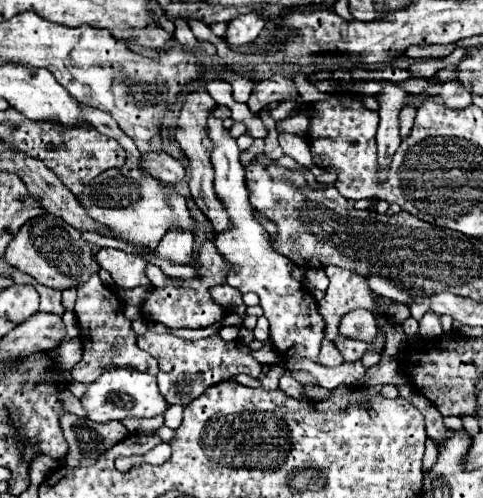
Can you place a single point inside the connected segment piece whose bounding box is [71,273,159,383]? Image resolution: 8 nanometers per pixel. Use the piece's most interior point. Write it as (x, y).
(107, 337)

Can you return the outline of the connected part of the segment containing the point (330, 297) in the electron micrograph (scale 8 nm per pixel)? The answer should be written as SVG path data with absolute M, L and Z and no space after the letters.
M325 267L325 273L331 283L325 297L319 301L319 313L325 319L325 337L331 341L331 335L339 333L337 327L341 315L355 309L355 305L373 311L376 303L368 283L361 275L339 267Z

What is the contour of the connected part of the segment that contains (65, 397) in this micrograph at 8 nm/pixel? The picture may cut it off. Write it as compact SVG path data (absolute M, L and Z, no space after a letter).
M68 388L61 390L58 394L58 399L61 399L61 405L69 411L69 413L75 413L75 415L83 415L85 417L85 411L79 403L79 399L69 391Z

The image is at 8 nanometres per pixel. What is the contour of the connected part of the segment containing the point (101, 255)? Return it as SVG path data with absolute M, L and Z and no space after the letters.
M99 249L97 261L103 269L107 269L115 281L115 285L123 289L135 289L139 285L151 285L149 277L145 275L147 265L151 263L149 255L139 253L125 253L121 249Z

